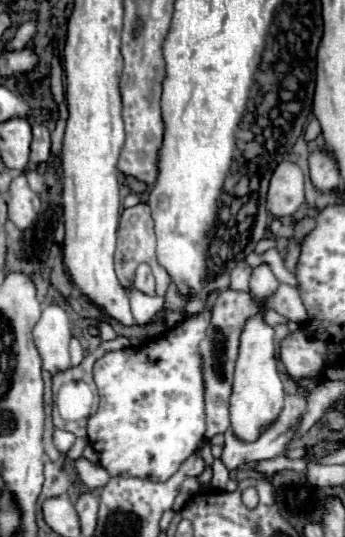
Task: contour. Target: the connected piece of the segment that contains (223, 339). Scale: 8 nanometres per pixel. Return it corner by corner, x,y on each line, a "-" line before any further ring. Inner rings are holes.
224,290
218,294
212,306
212,320
206,330
204,340
200,342
200,356
202,356
202,374
204,374
204,402
206,402
206,442
214,438
218,432
228,430
230,416
228,416
228,402
232,392
232,374
234,364
238,358
238,342
240,332
244,328
246,318
258,312
258,304
246,294
236,290

